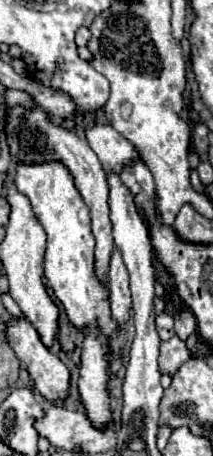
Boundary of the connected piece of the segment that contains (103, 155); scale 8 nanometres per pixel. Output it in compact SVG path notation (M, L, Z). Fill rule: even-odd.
M94 122L84 128L84 136L94 154L98 156L98 160L102 162L104 170L120 172L124 164L138 158L134 146L124 136L120 136L110 124Z

